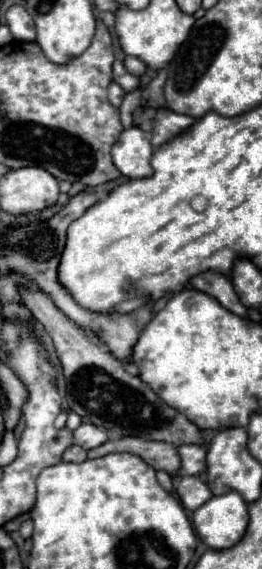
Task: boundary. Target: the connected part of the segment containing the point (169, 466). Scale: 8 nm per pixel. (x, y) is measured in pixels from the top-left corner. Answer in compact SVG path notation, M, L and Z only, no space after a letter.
M126 436L120 440L110 440L94 450L88 450L88 458L100 458L110 452L130 452L140 456L144 462L148 462L156 470L164 470L168 474L178 474L180 472L180 458L178 450L166 442L148 442L142 438Z

